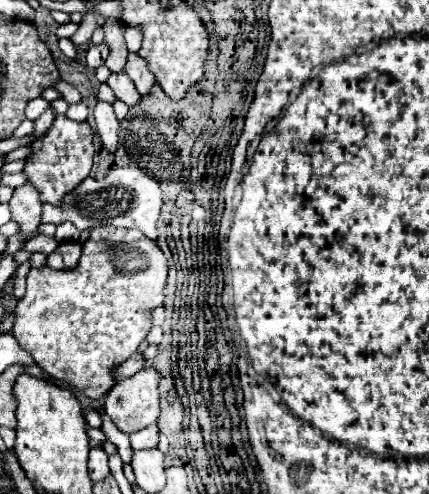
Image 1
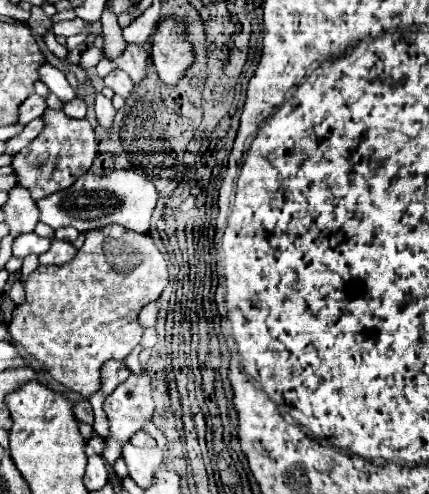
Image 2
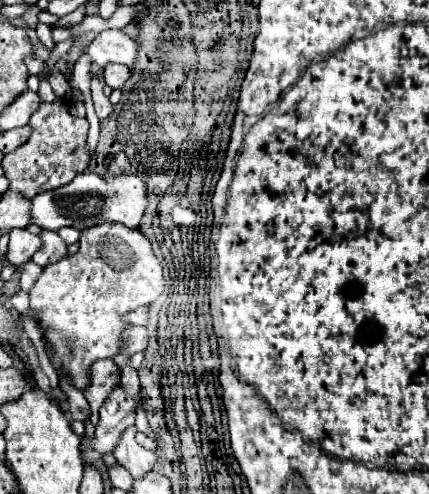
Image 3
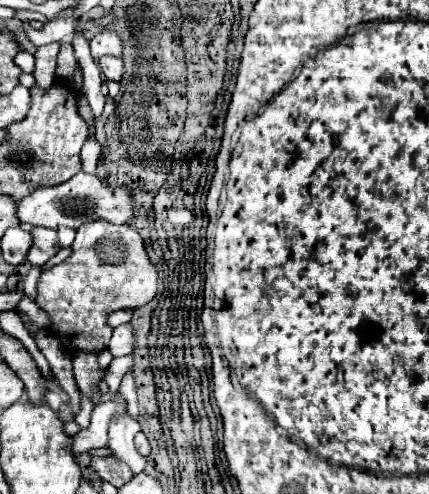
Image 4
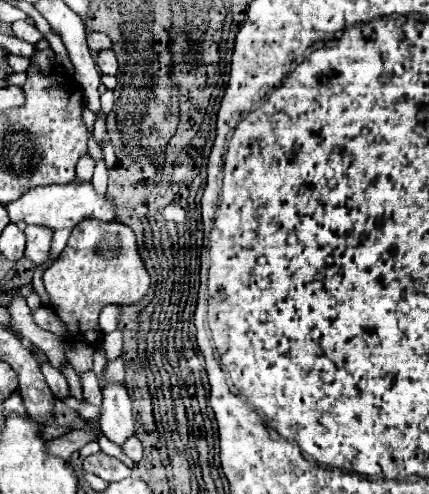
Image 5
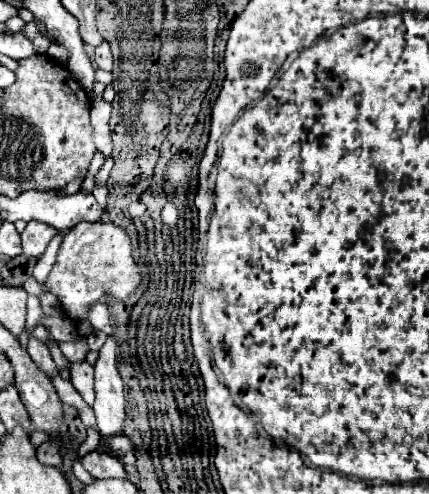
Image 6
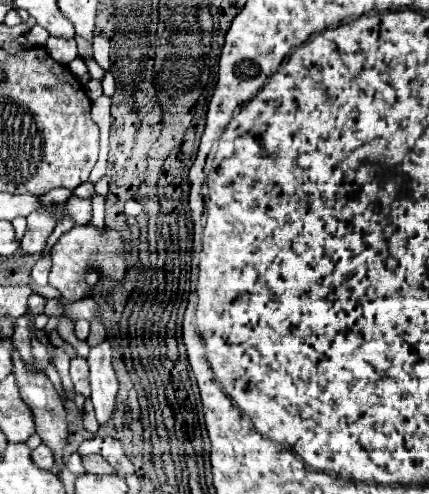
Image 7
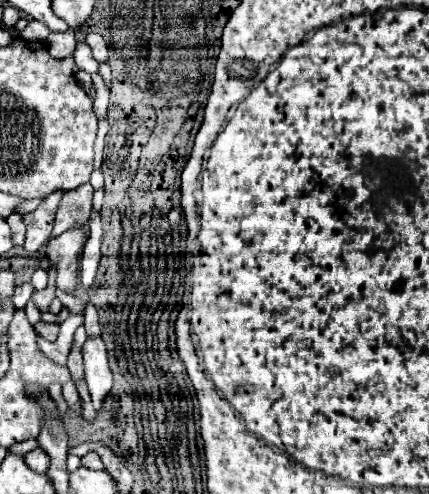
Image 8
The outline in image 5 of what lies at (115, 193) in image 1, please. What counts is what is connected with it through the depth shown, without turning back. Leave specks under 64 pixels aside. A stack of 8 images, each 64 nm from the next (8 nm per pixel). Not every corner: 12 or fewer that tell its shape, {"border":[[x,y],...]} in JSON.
{"border":[[90,180],[32,188],[6,204],[14,224],[52,230],[116,220]]}

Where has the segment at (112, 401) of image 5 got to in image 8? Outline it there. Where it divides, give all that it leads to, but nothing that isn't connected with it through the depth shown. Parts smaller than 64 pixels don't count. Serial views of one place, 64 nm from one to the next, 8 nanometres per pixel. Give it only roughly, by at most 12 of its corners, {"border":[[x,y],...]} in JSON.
{"border":[[104,340],[82,346],[86,384],[100,410],[112,390]]}

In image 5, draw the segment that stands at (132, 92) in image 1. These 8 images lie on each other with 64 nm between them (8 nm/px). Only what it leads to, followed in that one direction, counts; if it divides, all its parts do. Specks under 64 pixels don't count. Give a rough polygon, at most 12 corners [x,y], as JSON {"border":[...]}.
{"border":[[112,50],[96,56],[96,64],[104,74],[118,74],[118,60]]}

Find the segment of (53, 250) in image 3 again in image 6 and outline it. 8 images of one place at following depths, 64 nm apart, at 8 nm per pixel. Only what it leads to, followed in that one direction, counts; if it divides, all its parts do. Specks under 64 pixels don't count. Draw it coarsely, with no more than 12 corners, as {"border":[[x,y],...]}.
{"border":[[28,222],[22,248],[28,258],[40,258],[56,234],[48,224]]}

